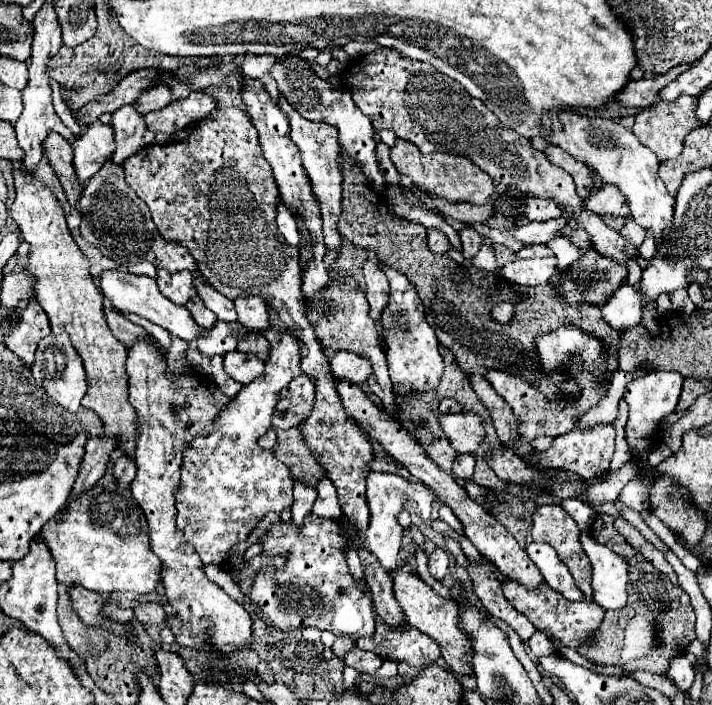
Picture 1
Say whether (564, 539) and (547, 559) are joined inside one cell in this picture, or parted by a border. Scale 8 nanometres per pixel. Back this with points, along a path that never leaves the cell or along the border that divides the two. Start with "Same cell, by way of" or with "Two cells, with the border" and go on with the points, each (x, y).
Two cells, with the border (534, 542), (549, 543), (556, 550), (558, 557), (568, 566), (576, 585), (580, 587), (581, 592), (584, 594), (584, 600)

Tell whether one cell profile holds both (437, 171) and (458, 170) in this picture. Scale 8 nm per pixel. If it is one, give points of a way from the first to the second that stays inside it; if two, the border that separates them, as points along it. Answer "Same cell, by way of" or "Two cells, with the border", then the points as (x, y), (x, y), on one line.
Same cell, by way of (447, 180)

